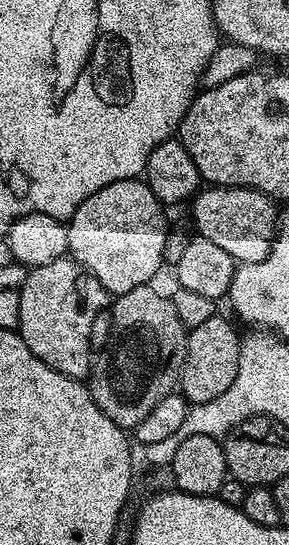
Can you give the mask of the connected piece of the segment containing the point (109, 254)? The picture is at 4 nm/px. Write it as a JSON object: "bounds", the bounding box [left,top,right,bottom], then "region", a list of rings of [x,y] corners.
{"bounds":[68,177,167,296],"region":[[[140,177],[107,184],[107,188],[99,188],[95,196],[87,196],[68,219],[69,254],[103,284],[110,296],[150,285],[157,269],[165,262],[163,244],[167,221],[164,213],[161,201],[151,192],[149,183]]]}

